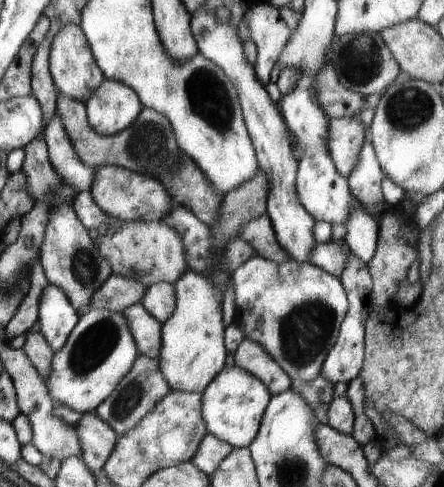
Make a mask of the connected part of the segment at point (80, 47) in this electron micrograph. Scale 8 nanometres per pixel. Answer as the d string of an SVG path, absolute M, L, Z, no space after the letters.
M64 25L52 39L49 53L49 70L59 93L72 97L74 101L86 102L94 90L106 79L96 65L88 41L78 25Z

